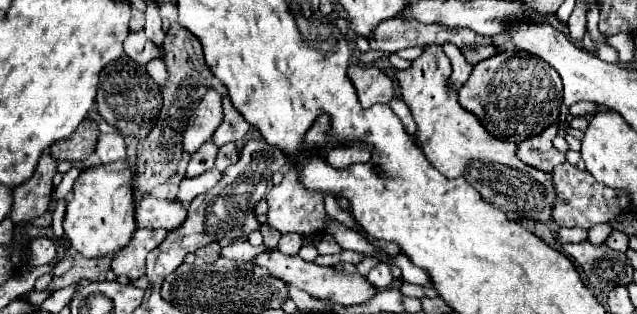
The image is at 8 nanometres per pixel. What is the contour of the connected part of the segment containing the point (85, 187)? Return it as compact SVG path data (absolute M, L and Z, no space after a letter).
M127 159L121 163L91 165L73 183L73 195L67 203L63 229L69 245L85 257L115 255L129 245L135 233L135 207L133 207L133 171Z

